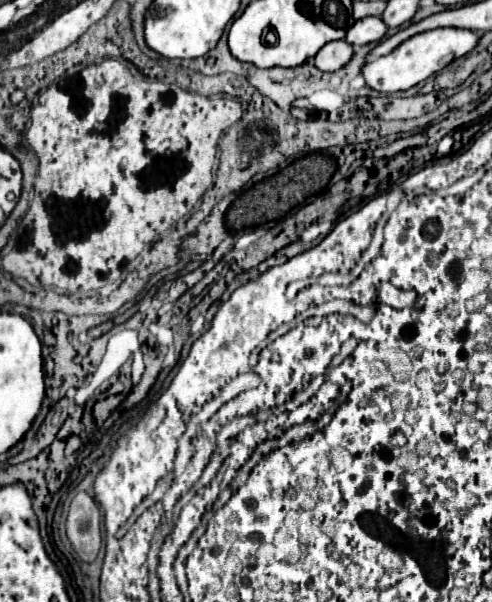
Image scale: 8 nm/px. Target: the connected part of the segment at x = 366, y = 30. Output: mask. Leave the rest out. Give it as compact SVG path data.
M364 17L348 29L346 41L352 45L366 45L372 41L380 41L386 35L386 31L388 27L380 17Z

